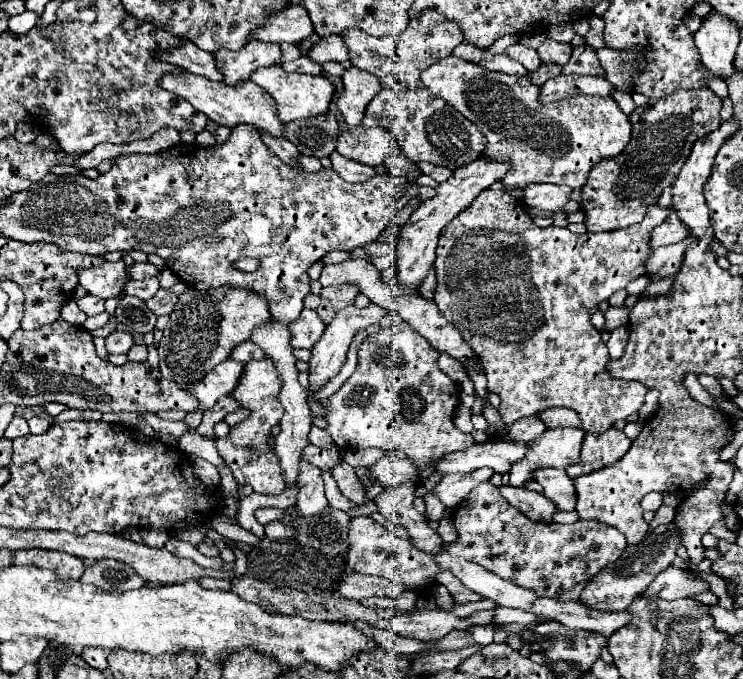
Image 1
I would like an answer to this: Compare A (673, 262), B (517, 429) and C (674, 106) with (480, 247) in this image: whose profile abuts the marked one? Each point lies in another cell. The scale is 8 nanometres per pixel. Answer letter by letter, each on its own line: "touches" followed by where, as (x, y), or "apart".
A: touches (646, 261)
B: touches (521, 418)
C: touches (624, 227)

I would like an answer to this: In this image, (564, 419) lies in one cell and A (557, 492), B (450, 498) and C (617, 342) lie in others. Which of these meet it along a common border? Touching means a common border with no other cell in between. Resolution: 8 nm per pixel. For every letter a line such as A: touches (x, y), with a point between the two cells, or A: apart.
A: apart
B: apart
C: apart

